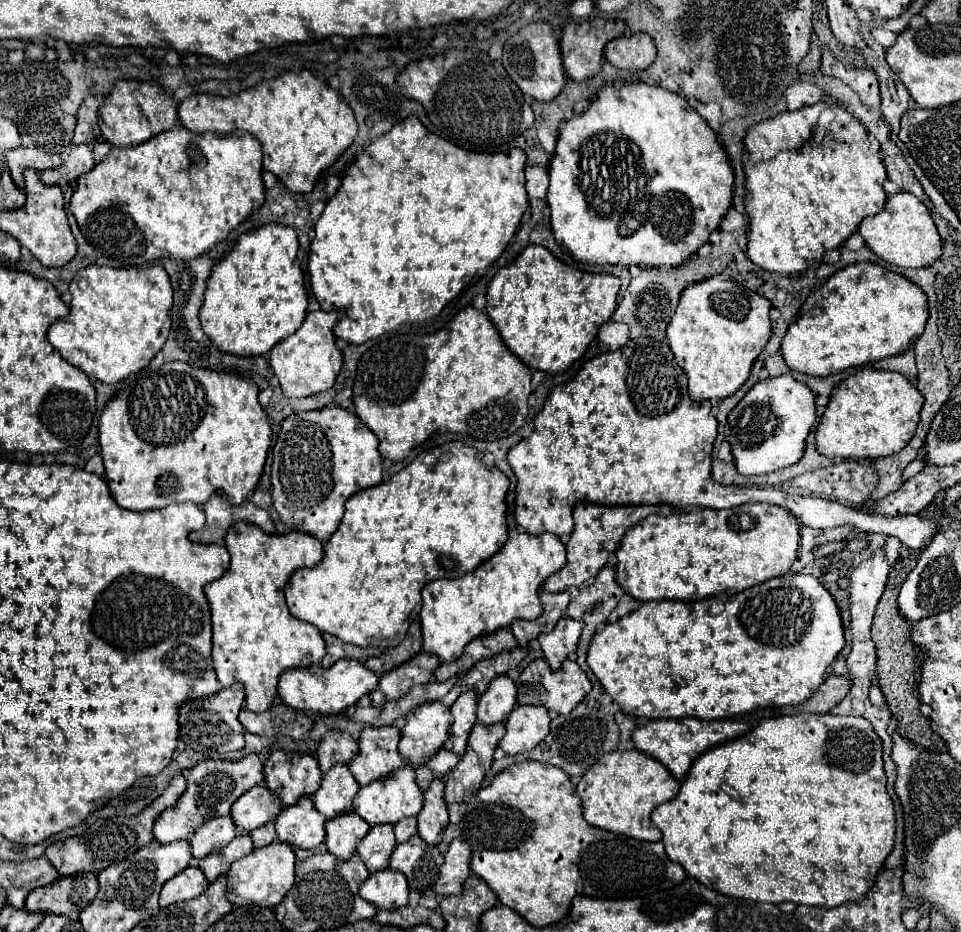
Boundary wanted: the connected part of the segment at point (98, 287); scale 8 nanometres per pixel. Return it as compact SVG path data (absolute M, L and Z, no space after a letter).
M91 264L73 276L69 290L73 294L71 312L69 316L59 318L49 326L47 338L69 364L81 368L87 376L93 376L103 384L117 384L129 374L143 370L151 362L151 358L163 348L171 328L169 310L173 306L171 282L163 266L119 270Z

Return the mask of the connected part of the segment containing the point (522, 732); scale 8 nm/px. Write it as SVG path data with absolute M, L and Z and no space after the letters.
M515 706L507 718L507 732L499 740L505 754L521 754L535 748L549 734L549 712L541 706Z

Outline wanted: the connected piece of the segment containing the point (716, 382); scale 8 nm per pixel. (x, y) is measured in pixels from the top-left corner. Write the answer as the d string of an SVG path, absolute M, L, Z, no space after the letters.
M721 276L693 282L681 292L679 306L667 326L667 340L675 354L677 364L683 368L683 372L689 378L689 396L693 400L697 402L713 400L713 398L721 400L735 394L743 386L743 382L751 372L751 364L755 362L755 358L761 354L761 350L771 338L769 310L771 310L771 302L767 298L759 294L753 296L747 288Z

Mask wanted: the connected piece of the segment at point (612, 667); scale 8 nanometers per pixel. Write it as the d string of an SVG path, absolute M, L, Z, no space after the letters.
M789 572L783 576L771 578L763 584L751 586L739 594L719 594L715 598L703 598L699 602L679 602L679 600L643 602L643 604L639 604L637 610L619 618L613 624L607 624L601 632L597 632L591 638L591 644L587 650L587 664L589 664L591 672L595 674L595 678L599 680L599 684L603 686L603 690L613 698L613 702L619 704L623 714L637 716L637 718L649 718L649 720L683 718L683 716L693 716L693 718L701 718L701 720L723 720L733 714L745 714L745 712L751 712L757 708L801 704L803 700L807 700L811 696L811 692L815 692L815 688L819 688L823 684L827 666L831 666L831 662L841 652L843 646L845 646L843 626L841 626L837 604L831 598L831 594L823 588L823 584L819 584L817 578Z

